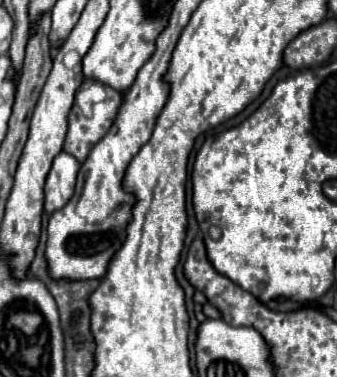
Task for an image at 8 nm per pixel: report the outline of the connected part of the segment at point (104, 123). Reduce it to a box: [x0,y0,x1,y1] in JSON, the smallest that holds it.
[64,87,126,163]

